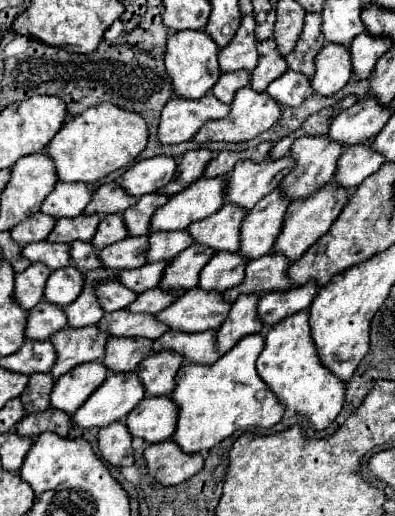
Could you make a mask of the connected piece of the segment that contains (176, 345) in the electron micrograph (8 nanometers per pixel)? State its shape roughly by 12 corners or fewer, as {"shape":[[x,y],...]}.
{"shape":[[215,329],[167,331],[153,351],[175,351],[189,363],[215,363]]}

